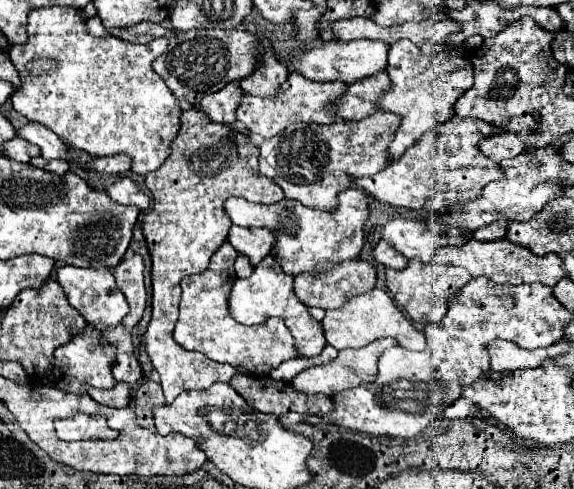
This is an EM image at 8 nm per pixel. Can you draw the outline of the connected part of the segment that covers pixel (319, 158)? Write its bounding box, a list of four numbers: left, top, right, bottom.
[260,111,400,211]

